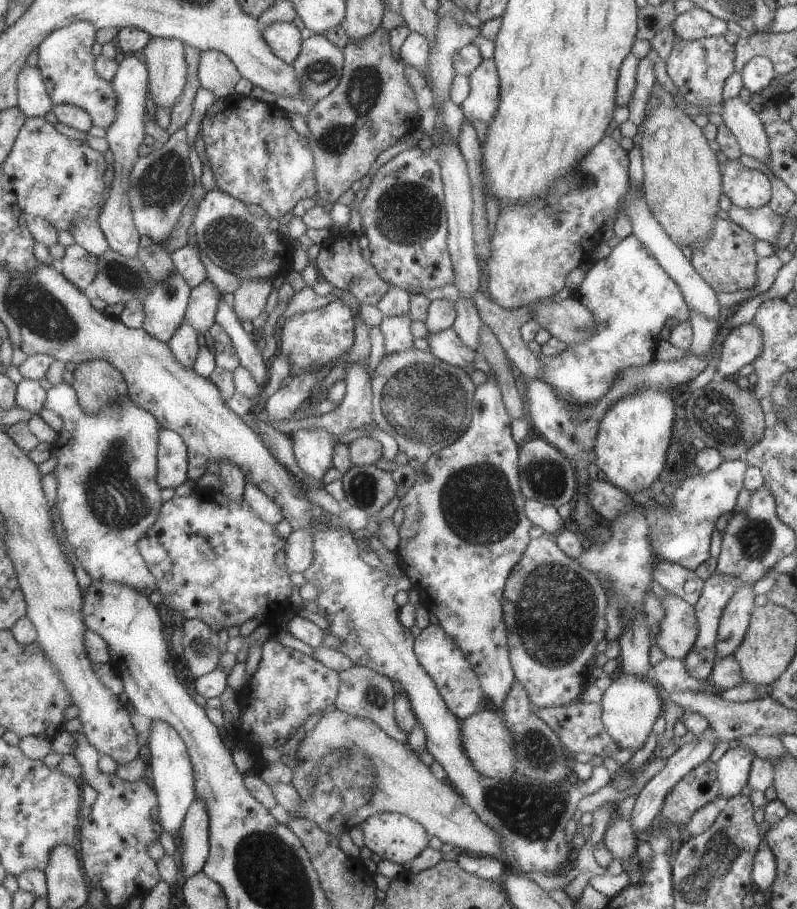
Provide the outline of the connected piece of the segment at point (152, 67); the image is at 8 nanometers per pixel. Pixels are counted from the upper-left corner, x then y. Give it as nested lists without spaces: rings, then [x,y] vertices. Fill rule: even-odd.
[[[153,37],[143,52],[150,73],[150,93],[157,107],[172,110],[187,86],[185,43],[171,38]]]

